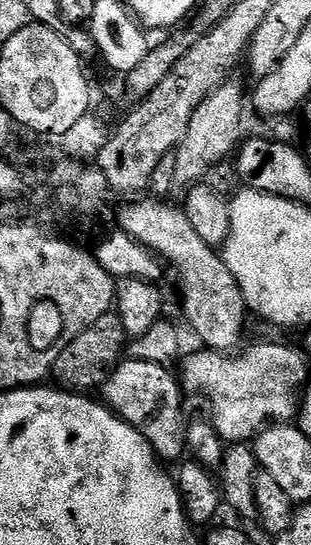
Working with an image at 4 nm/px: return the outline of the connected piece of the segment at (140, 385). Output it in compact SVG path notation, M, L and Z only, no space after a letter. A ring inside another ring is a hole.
M125 358L116 366L112 376L104 382L102 394L104 406L109 407L119 419L138 429L138 433L146 437L146 441L156 450L161 460L185 458L186 395L179 378L169 368L153 365L151 361Z

